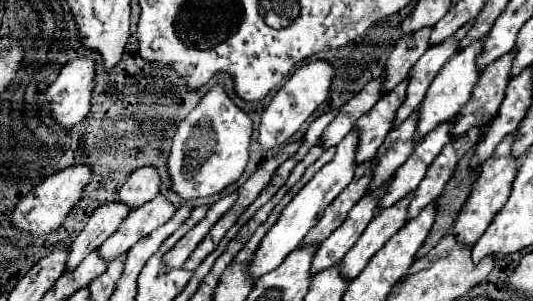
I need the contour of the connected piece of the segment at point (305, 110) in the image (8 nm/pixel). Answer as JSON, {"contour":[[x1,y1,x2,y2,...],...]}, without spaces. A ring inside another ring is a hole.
{"contour":[[315,59,303,67,299,67,291,79,277,91,269,107,265,109,259,125,259,143,263,149,275,149,285,143,299,127,313,115,313,111,327,99,331,81,335,77,335,65,327,59]]}

